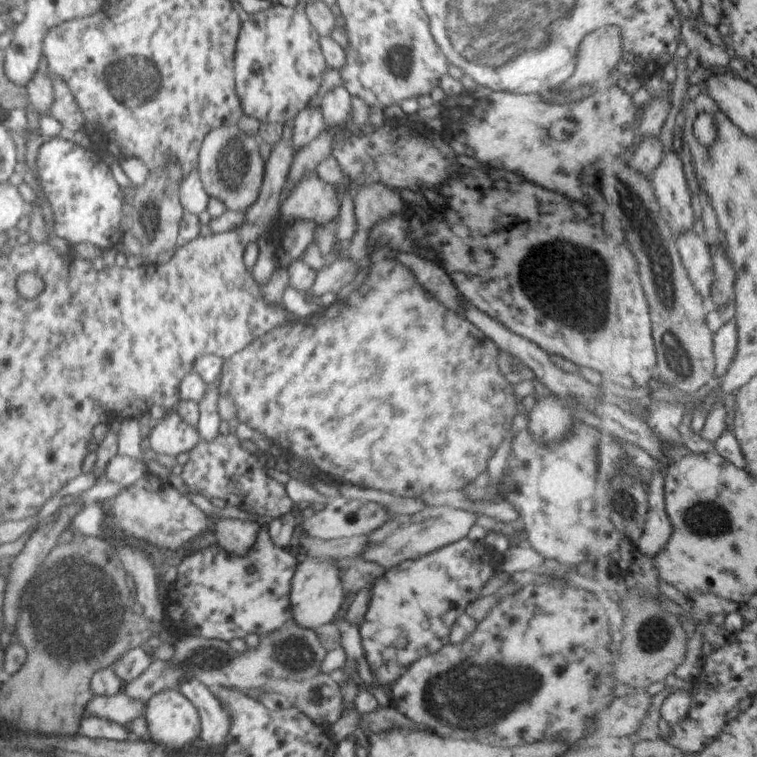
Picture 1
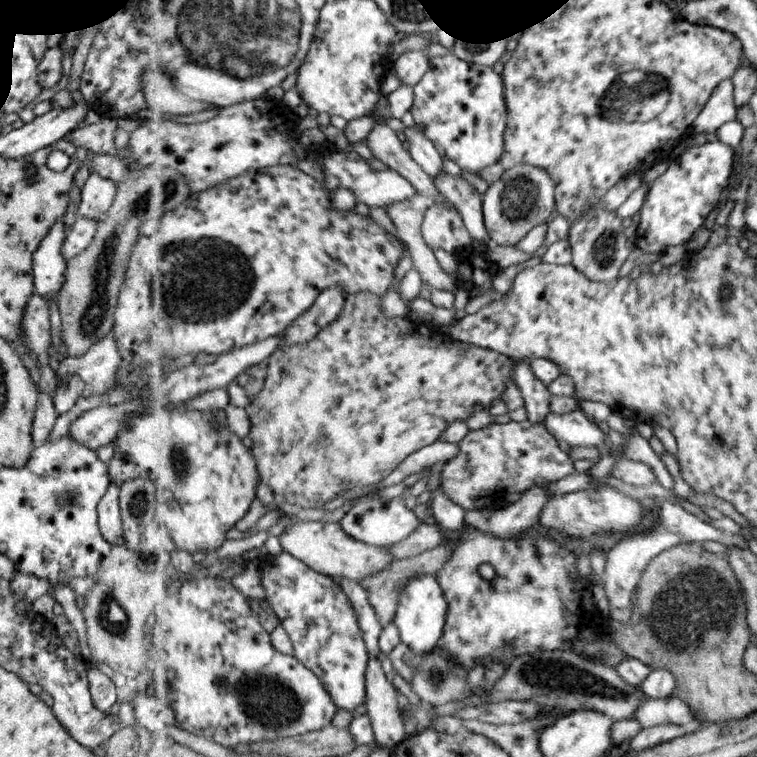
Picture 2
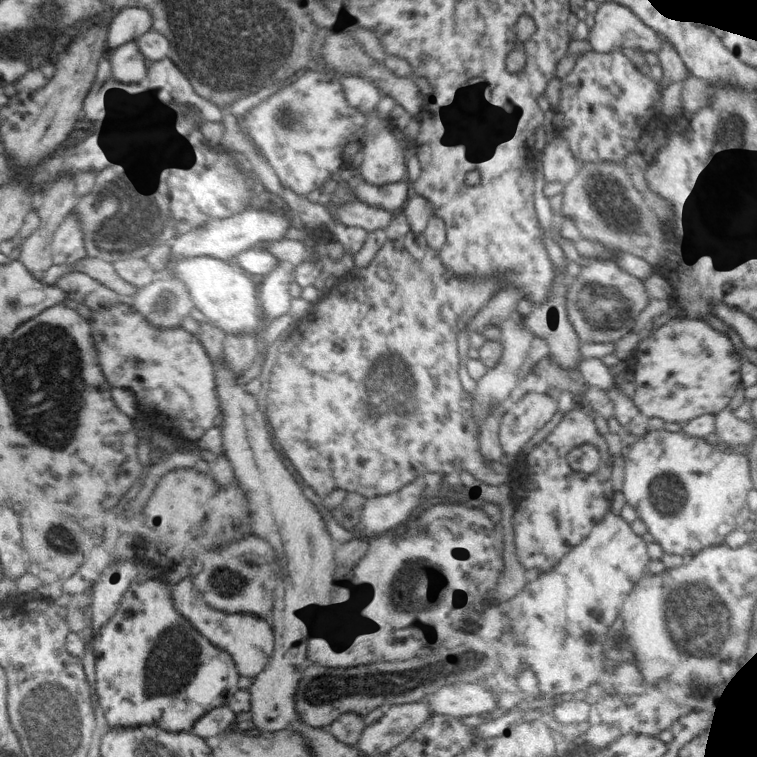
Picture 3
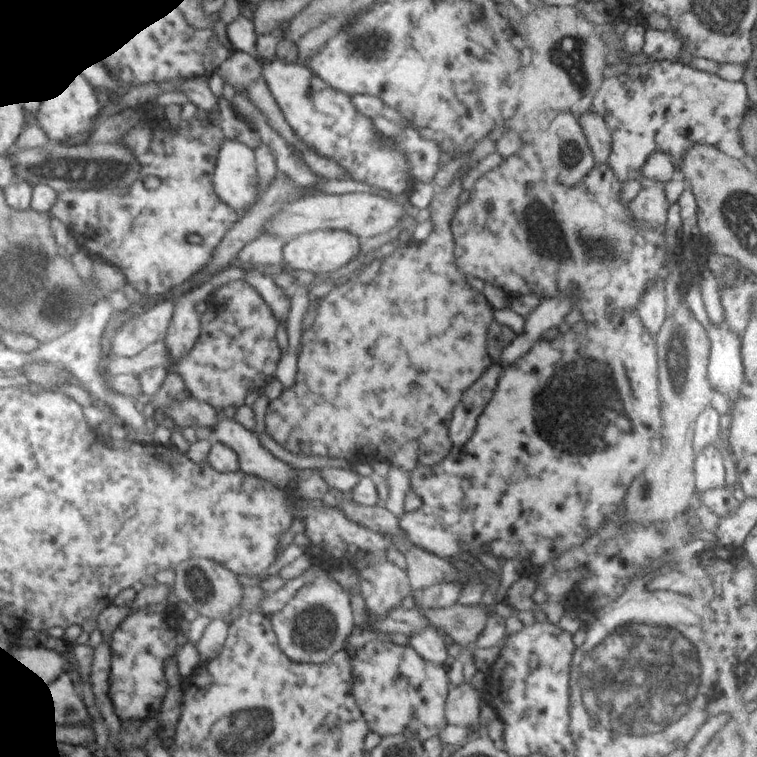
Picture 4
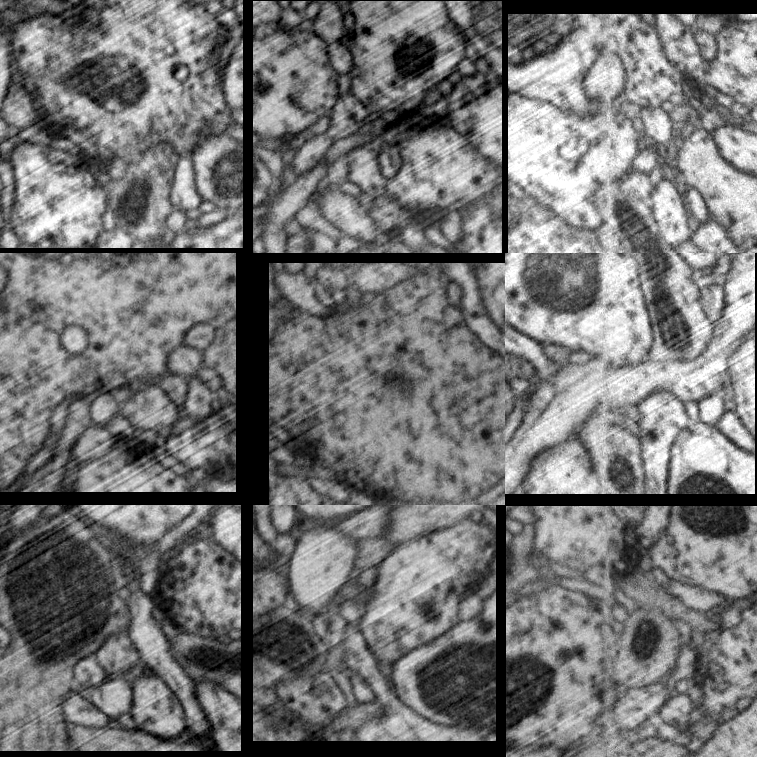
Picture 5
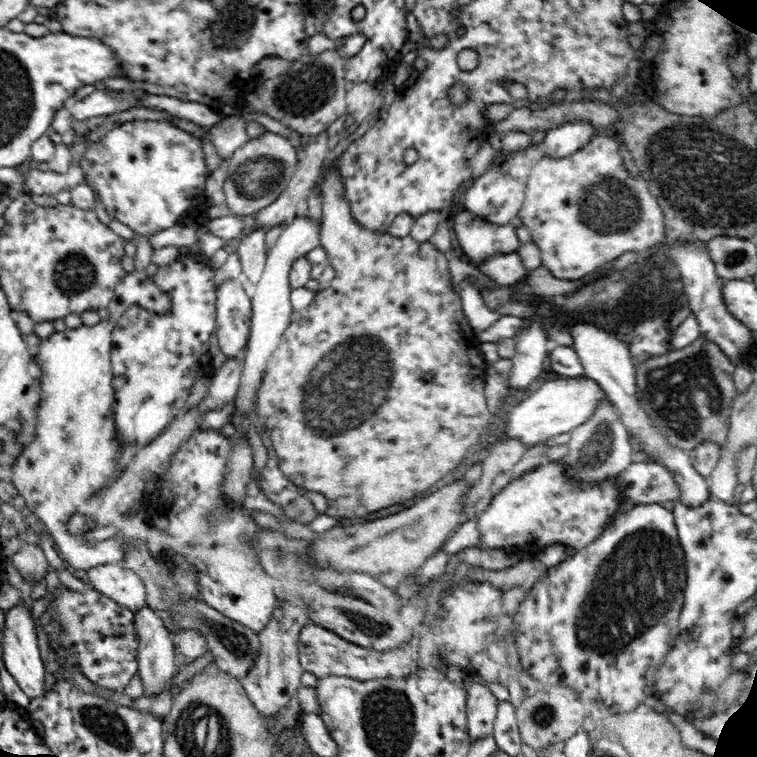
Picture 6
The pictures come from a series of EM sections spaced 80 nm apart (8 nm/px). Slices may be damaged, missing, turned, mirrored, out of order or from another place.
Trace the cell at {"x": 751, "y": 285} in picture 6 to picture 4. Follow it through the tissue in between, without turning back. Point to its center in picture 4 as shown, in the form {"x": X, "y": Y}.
{"x": 68, "y": 104}

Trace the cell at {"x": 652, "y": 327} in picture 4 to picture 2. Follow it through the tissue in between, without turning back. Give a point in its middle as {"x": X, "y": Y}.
{"x": 96, "y": 369}

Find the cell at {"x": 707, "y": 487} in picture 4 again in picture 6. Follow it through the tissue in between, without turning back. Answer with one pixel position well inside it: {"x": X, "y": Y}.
{"x": 119, "y": 584}

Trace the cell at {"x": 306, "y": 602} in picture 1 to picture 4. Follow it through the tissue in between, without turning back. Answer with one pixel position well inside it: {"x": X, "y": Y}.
{"x": 233, "y": 177}

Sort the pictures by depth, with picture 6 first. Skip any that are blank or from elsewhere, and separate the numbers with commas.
6, 3, 5, 1, 2, 4

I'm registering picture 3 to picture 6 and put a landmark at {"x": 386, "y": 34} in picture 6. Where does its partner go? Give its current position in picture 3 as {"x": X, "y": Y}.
{"x": 572, "y": 96}

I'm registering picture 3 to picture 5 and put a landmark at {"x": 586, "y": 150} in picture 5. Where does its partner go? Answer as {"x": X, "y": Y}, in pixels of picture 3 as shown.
{"x": 558, "y": 640}

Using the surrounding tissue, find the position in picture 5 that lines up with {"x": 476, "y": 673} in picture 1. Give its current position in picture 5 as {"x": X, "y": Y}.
{"x": 480, "y": 657}

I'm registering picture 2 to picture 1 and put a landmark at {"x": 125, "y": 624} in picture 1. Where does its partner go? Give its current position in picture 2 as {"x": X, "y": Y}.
{"x": 637, "y": 628}

